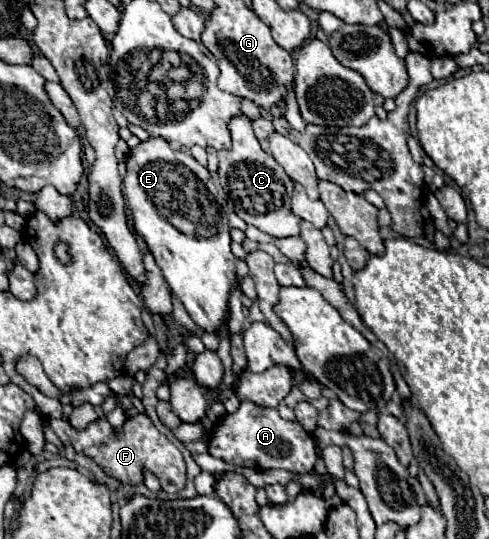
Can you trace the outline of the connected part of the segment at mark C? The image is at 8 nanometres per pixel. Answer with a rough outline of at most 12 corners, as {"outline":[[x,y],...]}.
{"outline":[[251,120],[229,122],[219,184],[247,224],[299,236],[293,180],[257,142]]}

